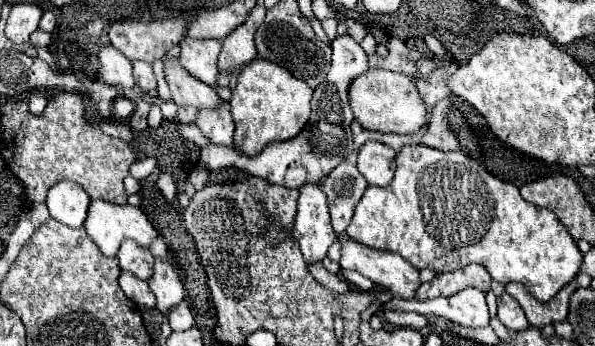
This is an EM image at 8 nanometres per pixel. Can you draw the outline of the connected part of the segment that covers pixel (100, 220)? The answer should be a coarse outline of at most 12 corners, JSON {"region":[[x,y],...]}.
{"region":[[92,200],[86,234],[110,258],[158,236],[140,208]]}

